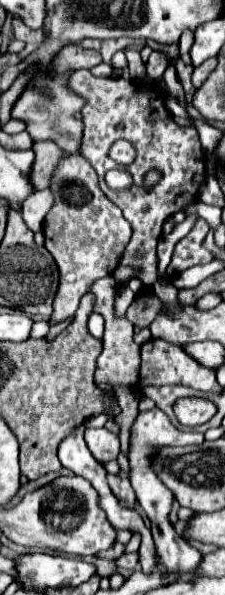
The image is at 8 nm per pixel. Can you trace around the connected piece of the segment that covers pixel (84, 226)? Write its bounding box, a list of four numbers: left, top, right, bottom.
[43,156,131,324]

